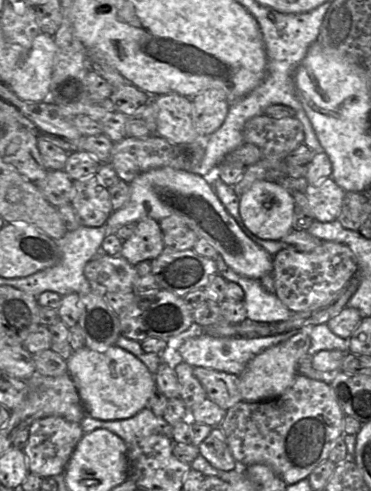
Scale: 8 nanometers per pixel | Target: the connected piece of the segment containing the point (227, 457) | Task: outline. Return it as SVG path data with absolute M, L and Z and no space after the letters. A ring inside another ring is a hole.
M212 427L210 434L201 442L198 449L199 455L218 470L231 471L237 467L220 427Z

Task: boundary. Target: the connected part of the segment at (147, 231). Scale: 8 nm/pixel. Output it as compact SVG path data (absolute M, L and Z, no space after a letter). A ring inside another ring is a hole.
M143 219L137 222L133 234L122 243L120 255L130 264L154 260L165 248L159 222Z

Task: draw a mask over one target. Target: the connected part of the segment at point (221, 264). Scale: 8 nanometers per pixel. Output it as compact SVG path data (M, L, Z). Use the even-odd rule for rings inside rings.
M217 255L214 260L217 264L218 274L226 281L238 284L244 291L247 319L257 322L279 323L289 320L295 313L299 313L289 310L275 293L268 292L262 286L259 279L237 274L220 255Z

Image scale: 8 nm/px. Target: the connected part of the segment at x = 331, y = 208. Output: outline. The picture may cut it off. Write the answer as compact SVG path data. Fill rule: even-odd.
M331 178L315 185L307 185L304 193L316 221L331 222L338 219L345 191Z

